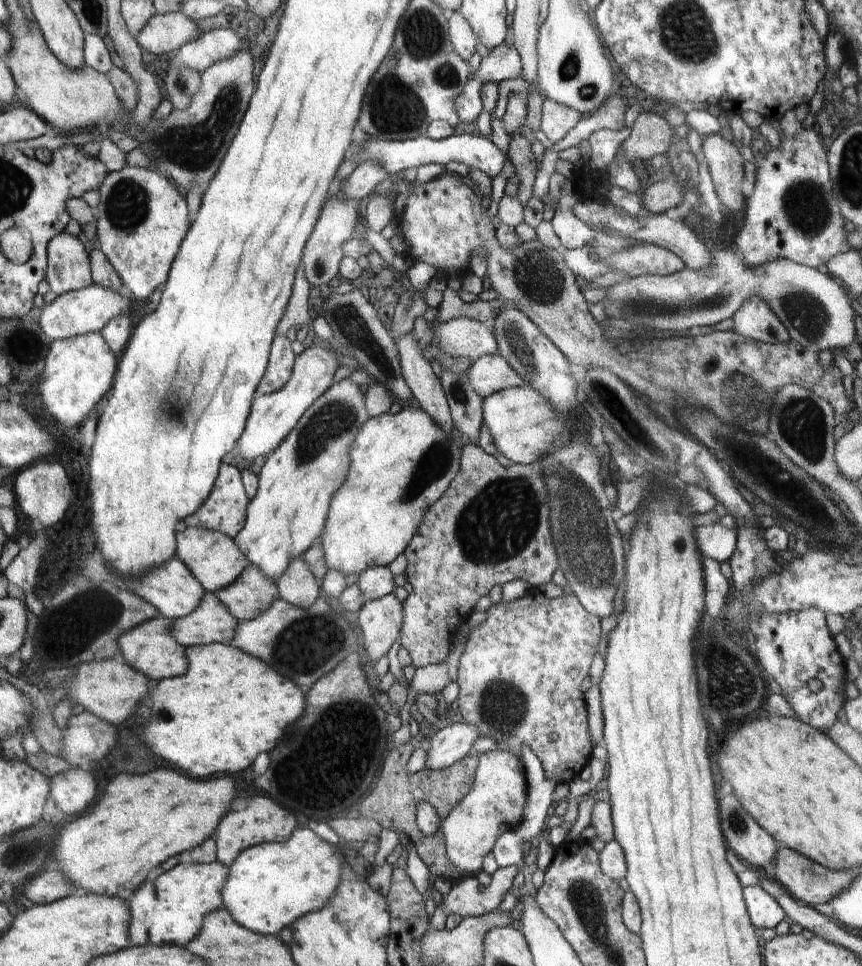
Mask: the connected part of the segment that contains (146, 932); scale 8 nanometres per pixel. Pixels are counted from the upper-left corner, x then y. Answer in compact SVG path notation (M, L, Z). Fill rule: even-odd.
M216 861L207 864L180 862L174 868L148 879L128 900L130 942L133 945L186 946L202 928L202 918L222 907L220 886L226 884L226 878L228 867Z

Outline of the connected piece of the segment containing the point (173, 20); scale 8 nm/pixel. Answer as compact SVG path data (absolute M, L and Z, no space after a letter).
M183 12L155 14L135 36L136 42L157 58L172 50L179 50L201 35L200 27Z

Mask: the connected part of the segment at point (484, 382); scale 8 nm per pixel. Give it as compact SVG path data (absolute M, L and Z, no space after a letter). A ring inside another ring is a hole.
M498 354L478 358L465 373L472 390L482 399L503 389L526 386Z

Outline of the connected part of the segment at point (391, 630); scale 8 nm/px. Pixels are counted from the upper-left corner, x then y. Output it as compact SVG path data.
M394 594L367 601L358 612L362 637L361 649L372 662L387 656L394 642L399 641L404 612Z

